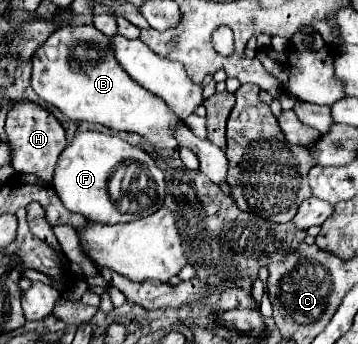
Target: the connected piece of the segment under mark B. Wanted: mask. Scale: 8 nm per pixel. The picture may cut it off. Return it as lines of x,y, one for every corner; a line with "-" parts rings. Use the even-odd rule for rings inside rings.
69,25
49,35
49,39
33,55
31,87
43,101
55,105
71,121
89,121
115,131
133,131
157,147
177,147
175,137
171,137
171,125
177,123
175,113
171,113
167,105
159,101
159,97
143,89
119,67
111,53
109,37
91,25
-
81,43
93,49
93,57
83,59
83,63
75,63
75,47

